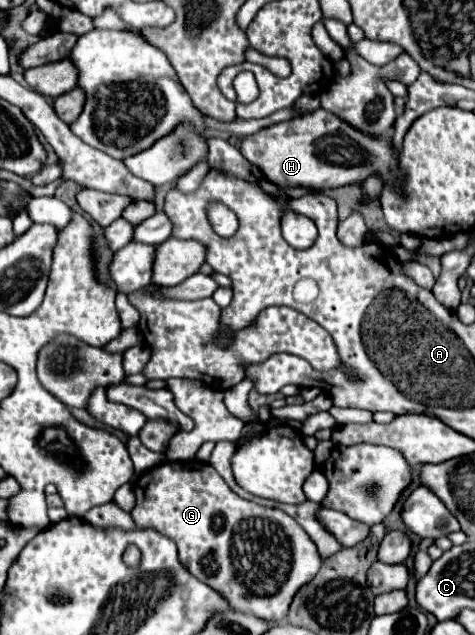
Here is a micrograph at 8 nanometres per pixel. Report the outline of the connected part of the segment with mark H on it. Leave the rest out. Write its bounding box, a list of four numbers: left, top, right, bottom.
[240,109,400,191]

